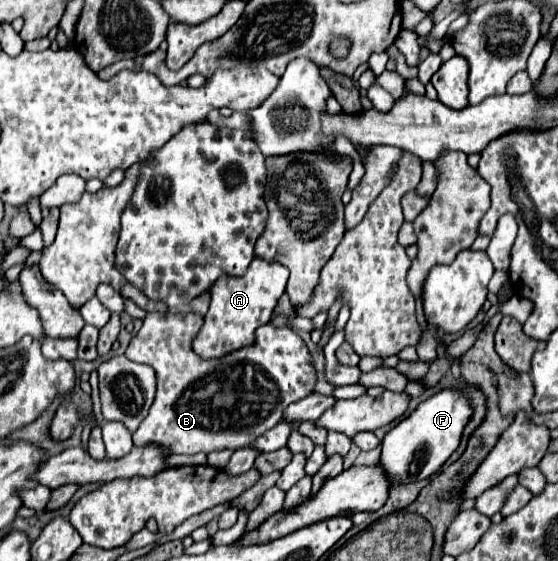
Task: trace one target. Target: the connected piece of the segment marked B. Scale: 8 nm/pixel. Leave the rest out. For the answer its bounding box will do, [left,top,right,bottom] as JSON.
[126,313,316,455]

